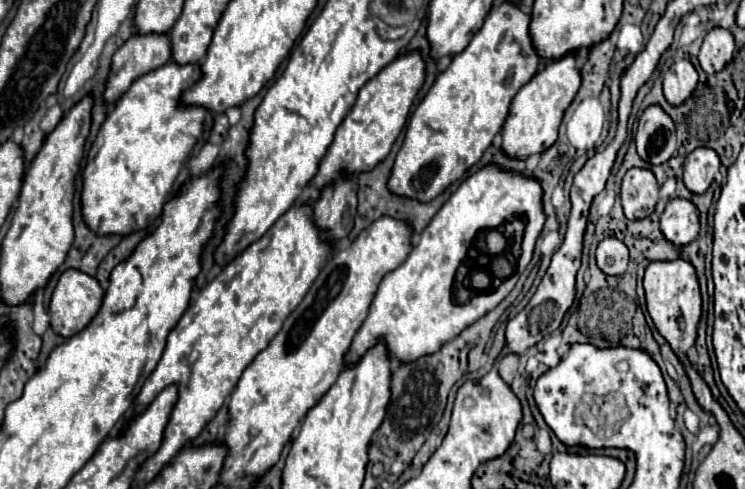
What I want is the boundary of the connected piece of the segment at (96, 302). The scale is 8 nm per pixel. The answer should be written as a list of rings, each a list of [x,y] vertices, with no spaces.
[[[67,269],[63,271],[63,275],[59,277],[59,283],[53,291],[53,297],[49,304],[49,315],[51,315],[50,326],[57,335],[70,338],[77,335],[81,329],[85,329],[85,325],[97,315],[101,301],[103,301],[105,291],[101,289],[99,281],[87,273],[81,273],[77,269]]]

